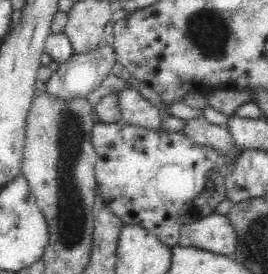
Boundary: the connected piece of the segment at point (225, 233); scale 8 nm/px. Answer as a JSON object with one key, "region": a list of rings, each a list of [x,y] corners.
{"region":[[[216,212],[189,224],[189,235],[196,248],[231,256],[237,242],[227,215]]]}

